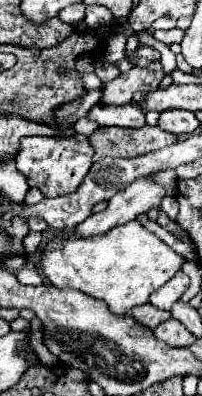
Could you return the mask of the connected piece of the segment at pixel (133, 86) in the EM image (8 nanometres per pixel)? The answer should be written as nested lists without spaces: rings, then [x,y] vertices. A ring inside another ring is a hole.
[[[159,60],[151,62],[147,68],[133,66],[129,72],[119,74],[115,80],[105,84],[105,94],[101,96],[101,102],[105,104],[129,104],[133,100],[133,94],[143,90],[157,90],[165,72]]]

